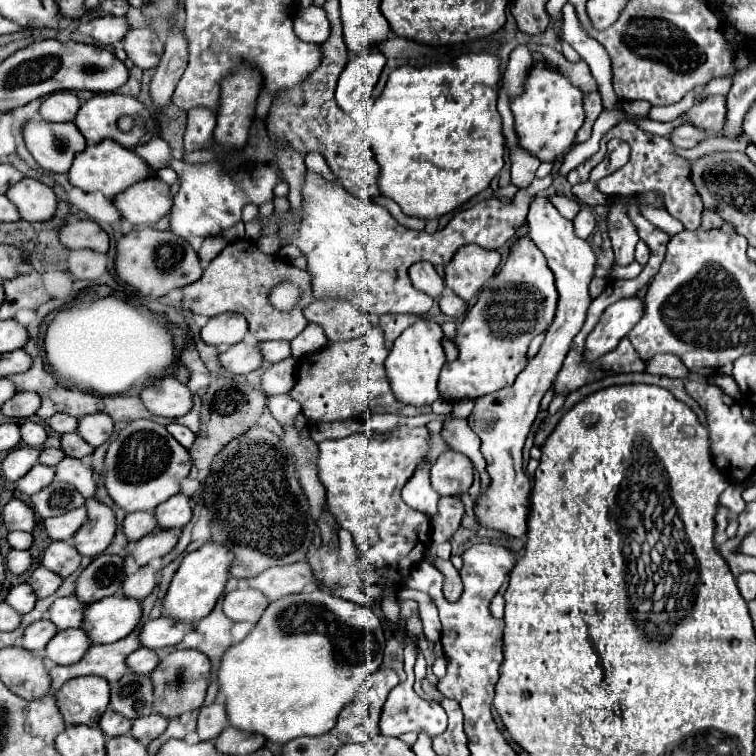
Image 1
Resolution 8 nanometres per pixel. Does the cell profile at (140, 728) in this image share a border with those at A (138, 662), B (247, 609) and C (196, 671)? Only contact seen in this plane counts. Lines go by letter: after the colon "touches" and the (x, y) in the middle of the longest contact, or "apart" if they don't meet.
A: apart
B: apart
C: touches (160, 715)

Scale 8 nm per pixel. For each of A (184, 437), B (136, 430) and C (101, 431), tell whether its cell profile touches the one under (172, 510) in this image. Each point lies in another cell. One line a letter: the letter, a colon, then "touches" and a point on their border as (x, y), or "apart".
A: apart
B: touches (166, 500)
C: apart

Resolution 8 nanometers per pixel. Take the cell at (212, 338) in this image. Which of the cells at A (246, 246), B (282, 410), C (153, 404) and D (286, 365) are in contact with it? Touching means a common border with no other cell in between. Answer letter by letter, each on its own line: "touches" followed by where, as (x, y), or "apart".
A: touches (232, 312)
B: apart
C: apart
D: apart

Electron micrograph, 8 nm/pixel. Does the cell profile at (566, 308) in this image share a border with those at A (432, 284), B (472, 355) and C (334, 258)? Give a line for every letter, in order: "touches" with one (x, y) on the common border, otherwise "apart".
A: apart
B: touches (553, 277)
C: touches (529, 204)

